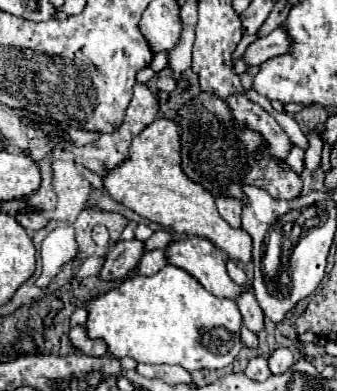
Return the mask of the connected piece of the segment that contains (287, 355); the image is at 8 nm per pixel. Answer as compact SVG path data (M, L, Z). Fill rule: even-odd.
M285 347L275 349L275 353L269 357L269 369L271 369L273 375L285 373L291 365L293 365L293 353Z

